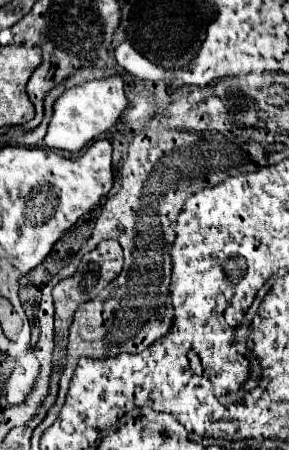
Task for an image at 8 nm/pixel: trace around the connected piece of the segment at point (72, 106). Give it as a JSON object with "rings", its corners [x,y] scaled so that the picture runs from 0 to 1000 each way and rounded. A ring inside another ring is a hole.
{"rings":[[[408,164],[346,173],[346,178],[298,178],[270,191],[249,191],[242,200],[228,200],[187,222],[187,253],[166,276],[152,320],[166,329],[270,338],[304,316],[318,316],[353,293],[367,293],[408,267],[429,240],[436,240],[436,218],[422,196],[422,173]]]}

